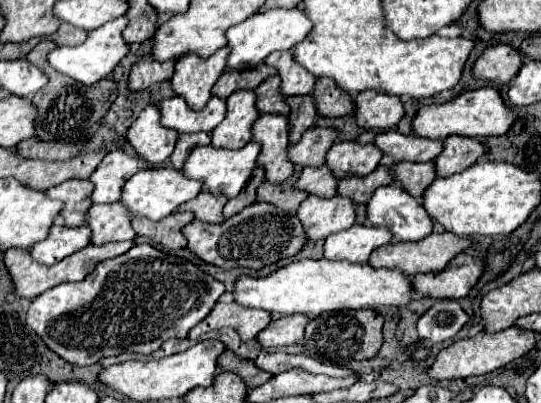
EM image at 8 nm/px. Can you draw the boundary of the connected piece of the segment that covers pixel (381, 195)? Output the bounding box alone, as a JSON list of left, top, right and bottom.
[367,182,433,242]

